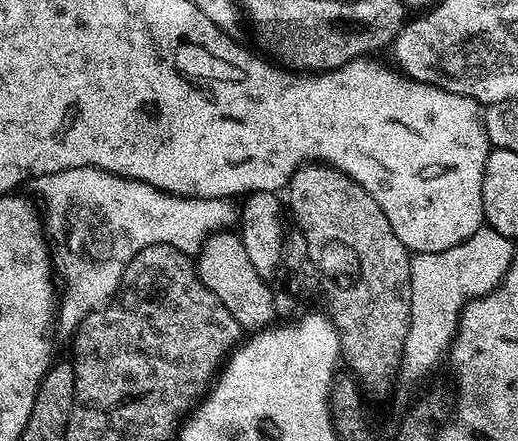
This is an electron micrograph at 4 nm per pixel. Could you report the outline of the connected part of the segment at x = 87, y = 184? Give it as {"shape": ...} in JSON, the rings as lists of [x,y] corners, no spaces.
{"shape":[[[82,166],[81,168],[69,168],[61,172],[53,172],[52,174],[42,174],[40,178],[32,178],[29,183],[30,189],[35,189],[35,194],[41,201],[47,202],[47,218],[45,214],[45,234],[49,239],[50,245],[53,247],[53,270],[56,275],[63,277],[63,286],[61,282],[61,301],[57,306],[57,318],[61,323],[73,322],[80,324],[94,312],[94,310],[102,310],[112,298],[119,292],[119,284],[123,280],[123,273],[129,264],[129,260],[133,260],[133,256],[137,256],[137,252],[141,252],[145,248],[149,248],[153,244],[169,244],[173,248],[177,248],[183,254],[188,256],[198,255],[200,245],[207,239],[208,235],[217,230],[224,229],[228,225],[227,221],[231,218],[232,203],[225,198],[178,198],[175,194],[166,194],[164,190],[153,188],[147,182],[137,182],[132,178],[122,178],[116,174],[110,174],[104,170],[98,170],[95,166]]]}

